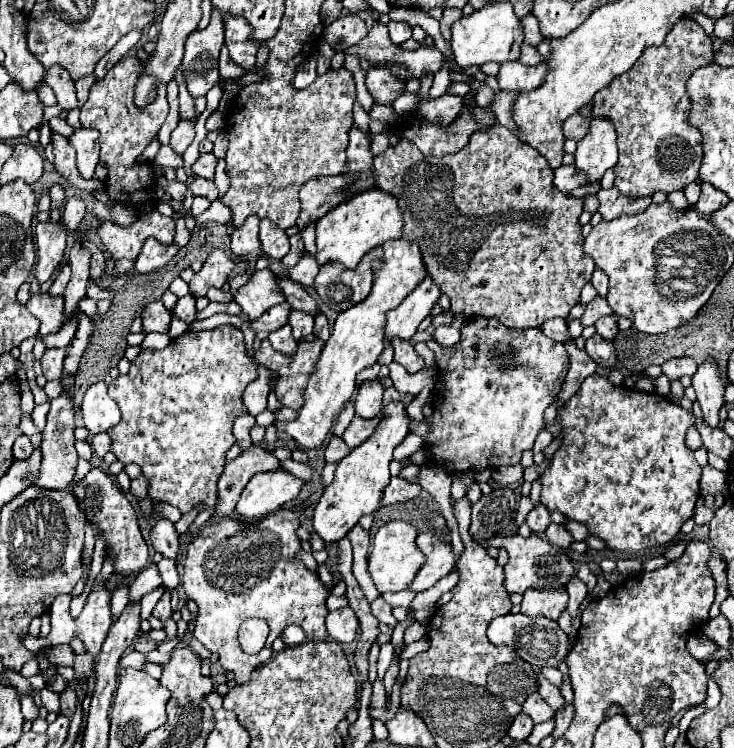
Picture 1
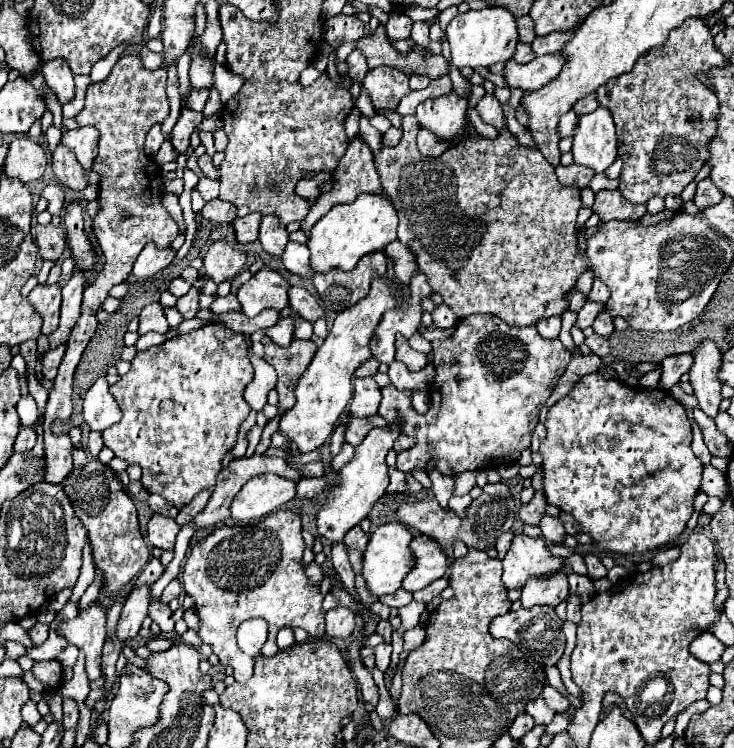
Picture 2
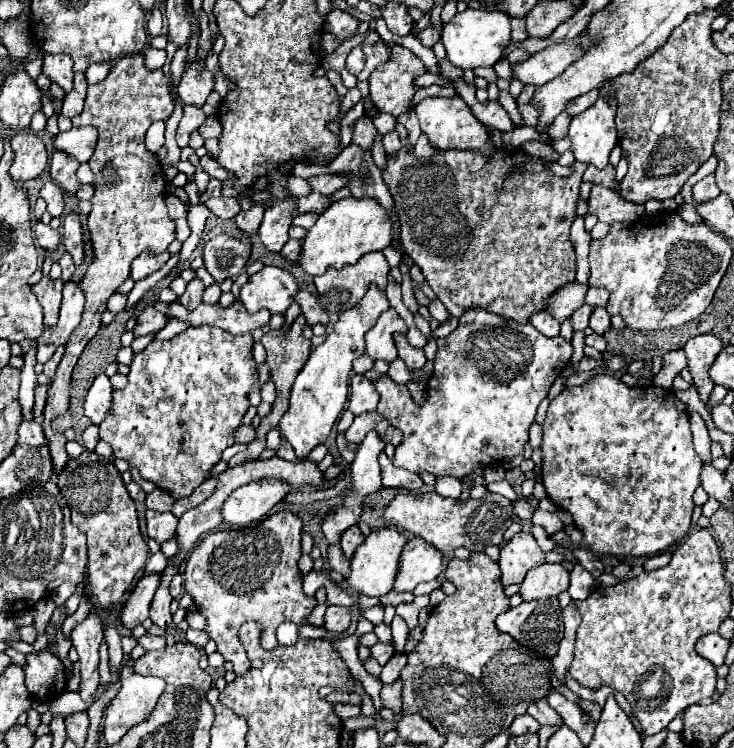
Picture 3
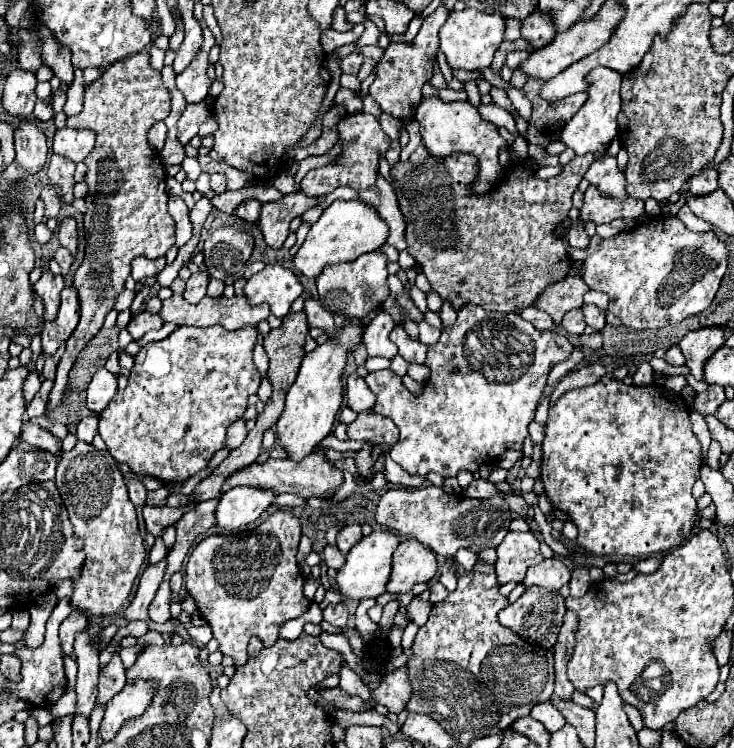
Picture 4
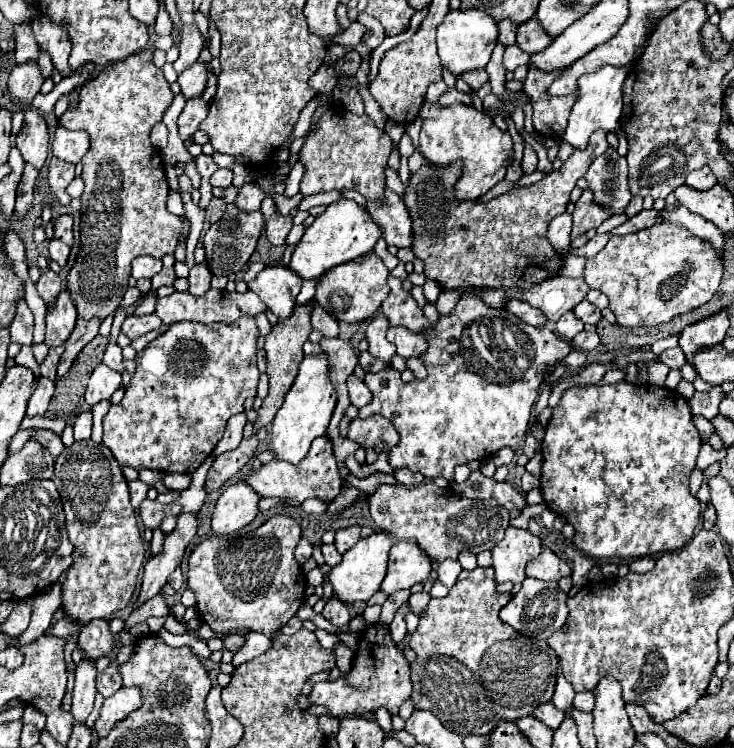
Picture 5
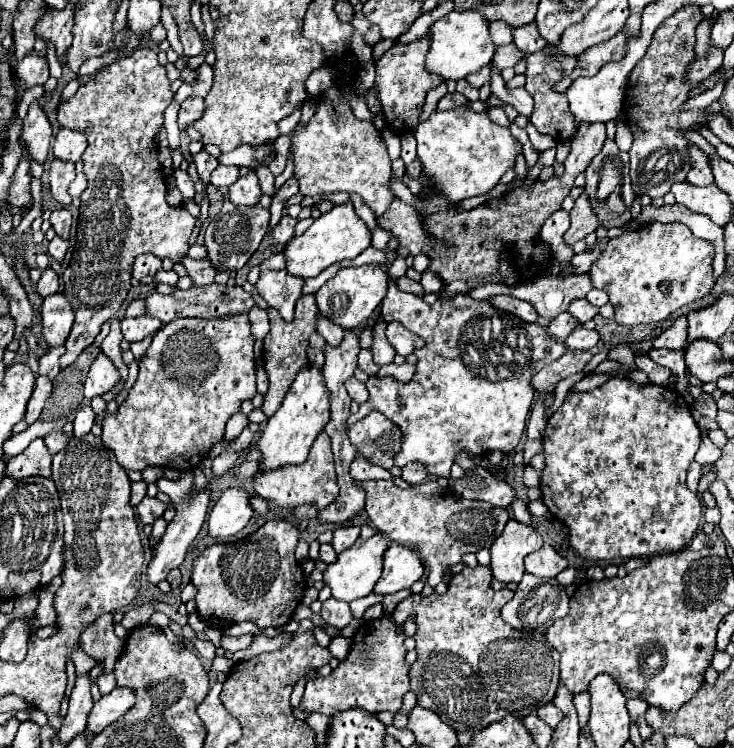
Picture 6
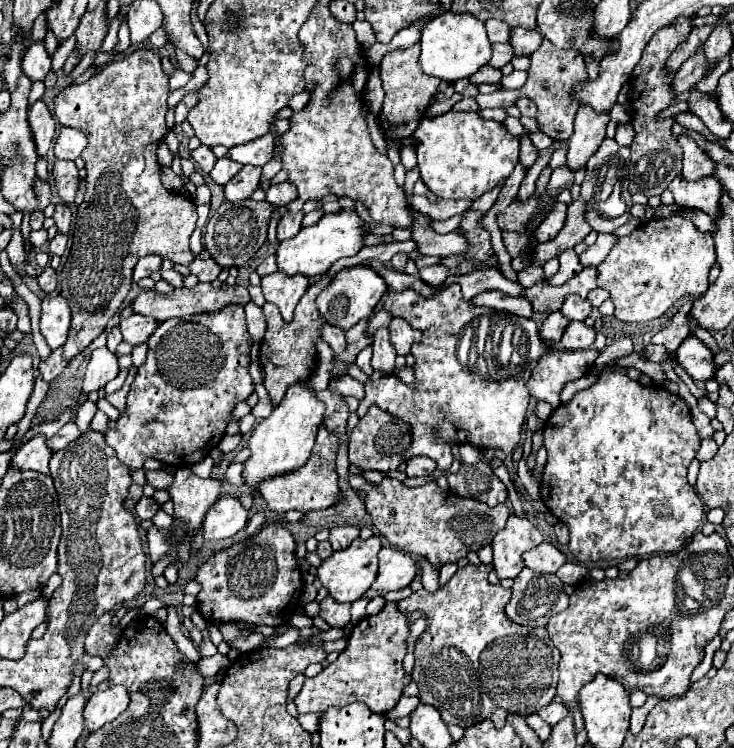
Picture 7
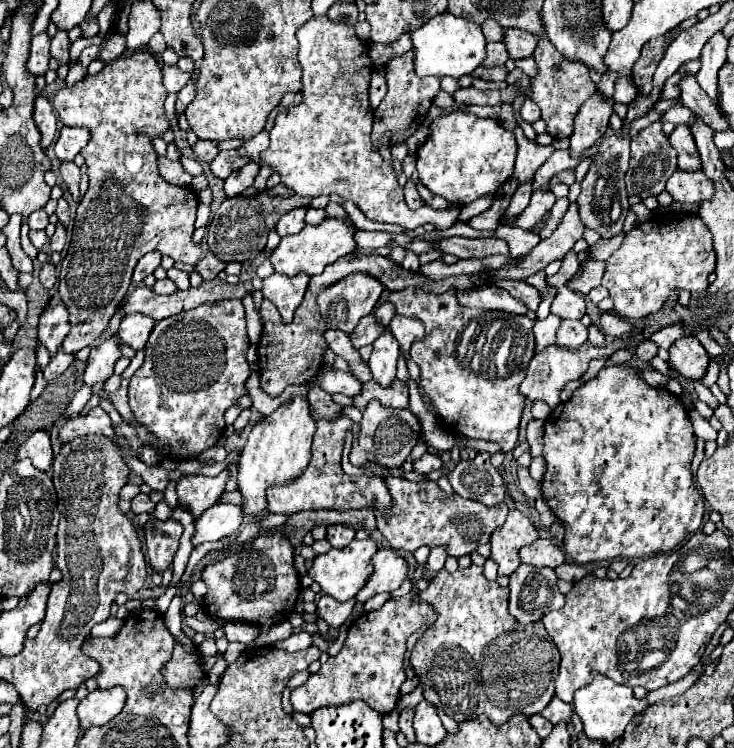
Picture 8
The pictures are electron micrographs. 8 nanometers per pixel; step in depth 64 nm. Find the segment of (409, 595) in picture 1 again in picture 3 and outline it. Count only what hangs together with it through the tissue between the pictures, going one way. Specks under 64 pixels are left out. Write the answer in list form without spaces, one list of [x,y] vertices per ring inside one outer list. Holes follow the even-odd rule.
[[[392,592],[392,594],[386,594],[386,596],[380,598],[380,602],[392,604],[392,606],[398,606],[402,602],[412,602],[412,600],[414,600],[412,592]]]

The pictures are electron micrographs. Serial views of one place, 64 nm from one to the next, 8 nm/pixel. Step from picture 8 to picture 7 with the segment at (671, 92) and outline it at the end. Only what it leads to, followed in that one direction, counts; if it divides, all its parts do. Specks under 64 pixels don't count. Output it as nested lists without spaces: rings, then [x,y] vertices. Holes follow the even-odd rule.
[[[700,50],[700,54],[688,58],[680,70],[674,74],[672,78],[672,92],[678,96],[682,92],[688,92],[688,88],[692,84],[696,84],[700,80],[700,76],[704,76],[704,54]]]

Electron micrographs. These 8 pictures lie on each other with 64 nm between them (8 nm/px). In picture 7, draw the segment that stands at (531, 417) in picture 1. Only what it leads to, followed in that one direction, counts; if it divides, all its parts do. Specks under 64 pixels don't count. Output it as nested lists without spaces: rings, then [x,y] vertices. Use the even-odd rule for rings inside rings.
[[[450,284],[446,290],[432,298],[424,298],[412,288],[402,292],[388,292],[384,308],[392,316],[400,316],[410,322],[412,328],[422,330],[422,342],[411,348],[412,356],[416,356],[416,384],[405,385],[398,377],[392,375],[380,380],[368,380],[364,384],[364,398],[358,406],[358,416],[364,416],[372,404],[380,406],[392,416],[400,416],[402,420],[412,424],[412,448],[406,452],[406,460],[412,456],[428,456],[436,460],[438,470],[448,470],[452,460],[450,444],[468,442],[476,448],[502,448],[510,454],[520,440],[520,430],[524,424],[526,408],[530,402],[528,392],[524,392],[524,380],[528,380],[528,372],[532,372],[532,364],[536,364],[536,356],[546,350],[536,332],[536,322],[530,318],[520,318],[508,312],[496,312],[488,308],[476,308],[468,304],[468,300],[460,294],[460,284]],[[458,350],[470,350],[470,358],[466,362],[458,362]]]

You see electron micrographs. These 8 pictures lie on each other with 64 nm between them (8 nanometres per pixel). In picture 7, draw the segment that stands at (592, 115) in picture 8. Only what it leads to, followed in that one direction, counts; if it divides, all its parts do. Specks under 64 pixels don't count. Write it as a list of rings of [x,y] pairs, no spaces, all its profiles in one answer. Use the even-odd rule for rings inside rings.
[[[588,104],[578,108],[574,134],[568,146],[568,168],[578,170],[582,168],[588,158],[596,152],[600,142],[606,138],[606,124],[610,120],[608,112],[596,112]]]

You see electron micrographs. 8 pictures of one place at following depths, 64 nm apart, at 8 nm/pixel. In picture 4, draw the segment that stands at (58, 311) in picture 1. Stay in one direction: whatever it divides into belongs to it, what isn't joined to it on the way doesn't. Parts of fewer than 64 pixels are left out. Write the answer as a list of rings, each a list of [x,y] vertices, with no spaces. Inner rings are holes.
[[[44,270],[42,278],[34,284],[36,294],[44,300],[44,320],[54,320],[56,312],[58,312],[58,304],[60,304],[60,290],[64,288],[62,276],[54,276],[50,270]]]

